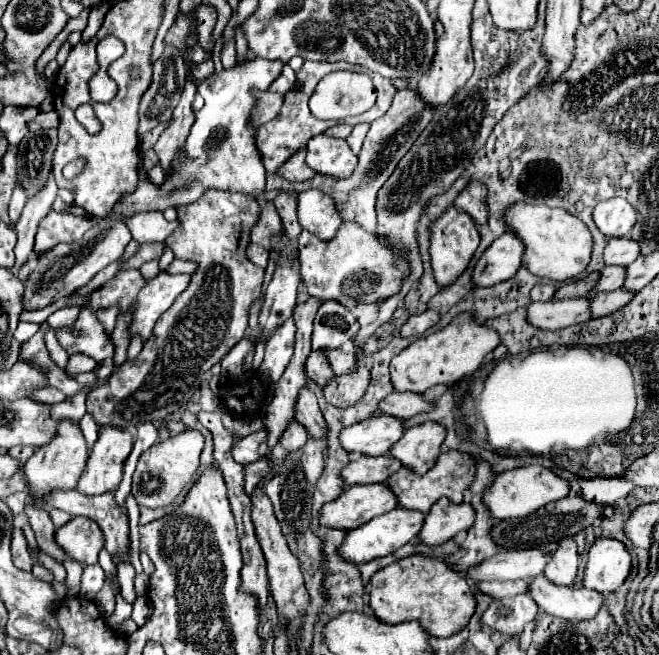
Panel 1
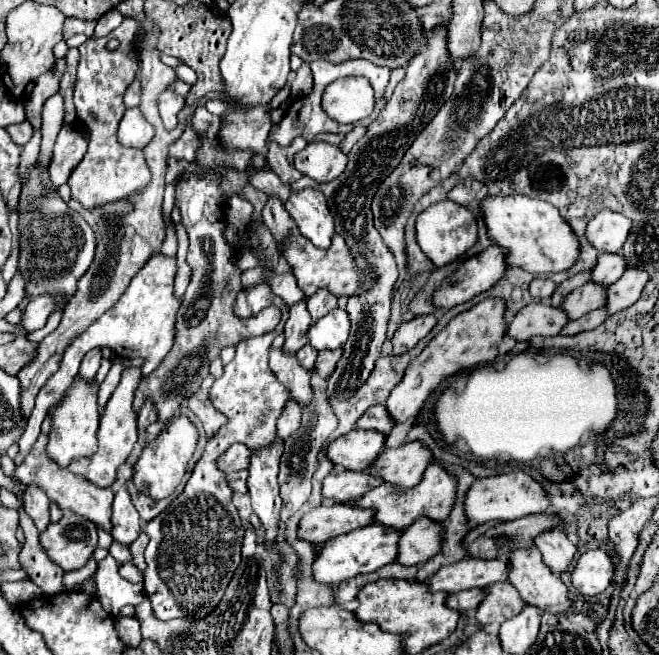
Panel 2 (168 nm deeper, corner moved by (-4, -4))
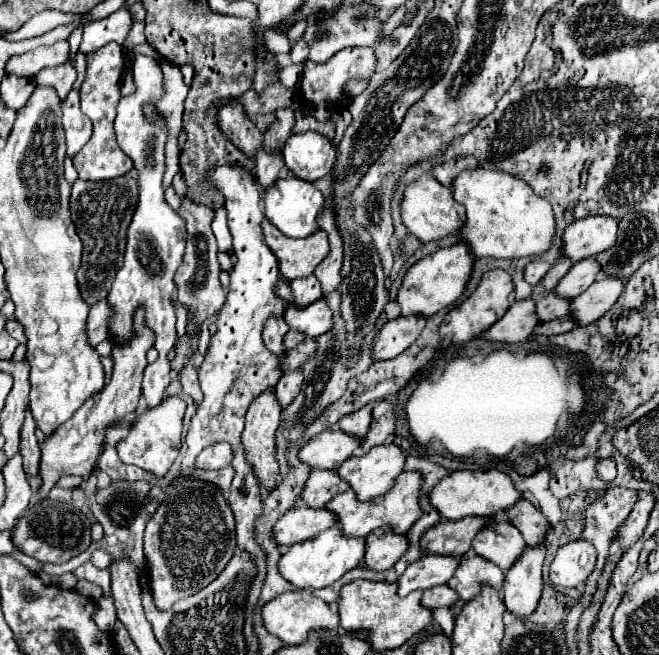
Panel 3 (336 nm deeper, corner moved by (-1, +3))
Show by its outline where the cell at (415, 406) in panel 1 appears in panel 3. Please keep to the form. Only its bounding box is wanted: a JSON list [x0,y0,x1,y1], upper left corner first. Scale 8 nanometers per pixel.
[338,404,372,438]

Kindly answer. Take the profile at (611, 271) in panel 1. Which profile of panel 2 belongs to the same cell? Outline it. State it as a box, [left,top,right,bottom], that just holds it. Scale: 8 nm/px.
[561,281,605,321]

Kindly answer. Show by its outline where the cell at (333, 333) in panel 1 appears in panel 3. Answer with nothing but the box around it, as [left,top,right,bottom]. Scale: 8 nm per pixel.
[276,280,334,338]

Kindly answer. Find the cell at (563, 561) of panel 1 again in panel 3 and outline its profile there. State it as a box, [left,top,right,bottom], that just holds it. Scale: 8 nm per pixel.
[504,500,554,546]

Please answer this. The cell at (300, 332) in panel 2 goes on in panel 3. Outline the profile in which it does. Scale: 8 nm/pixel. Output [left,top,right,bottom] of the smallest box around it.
[290,276,322,308]

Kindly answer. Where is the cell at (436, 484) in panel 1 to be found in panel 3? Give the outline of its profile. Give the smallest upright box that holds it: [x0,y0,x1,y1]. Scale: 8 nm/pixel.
[326,470,422,536]

